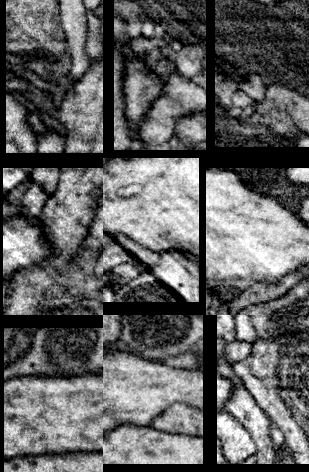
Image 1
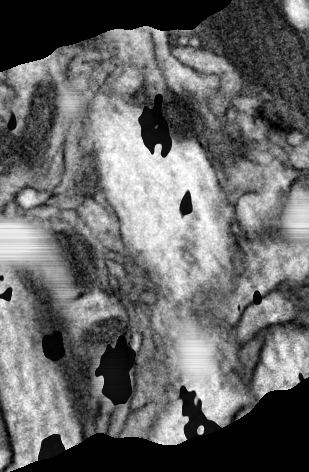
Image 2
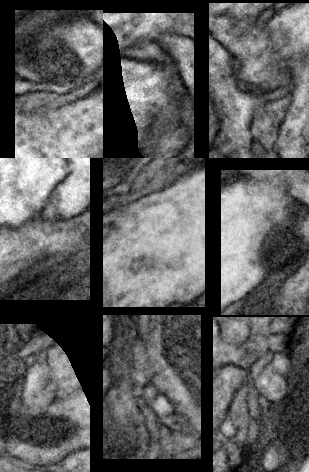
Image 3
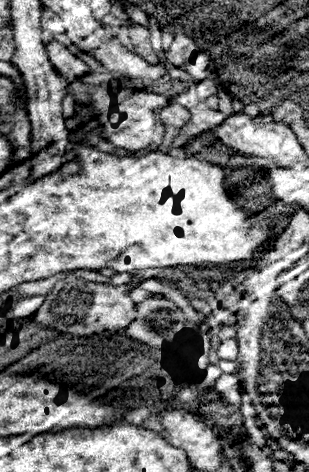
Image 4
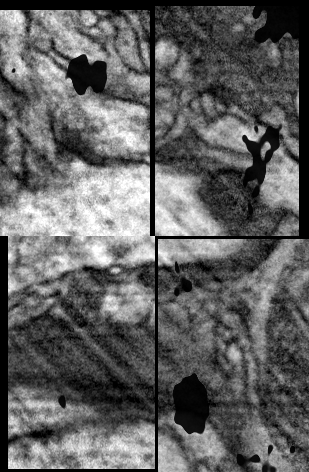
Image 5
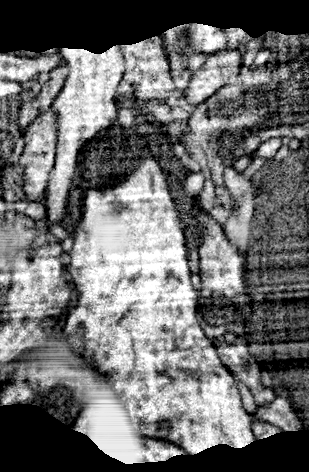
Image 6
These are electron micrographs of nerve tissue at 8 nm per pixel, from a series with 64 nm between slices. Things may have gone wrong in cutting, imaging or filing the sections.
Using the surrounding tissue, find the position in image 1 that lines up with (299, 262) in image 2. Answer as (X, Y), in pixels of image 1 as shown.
(85, 104)

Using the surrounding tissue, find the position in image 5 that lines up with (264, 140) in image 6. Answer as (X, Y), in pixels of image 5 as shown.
(244, 355)

